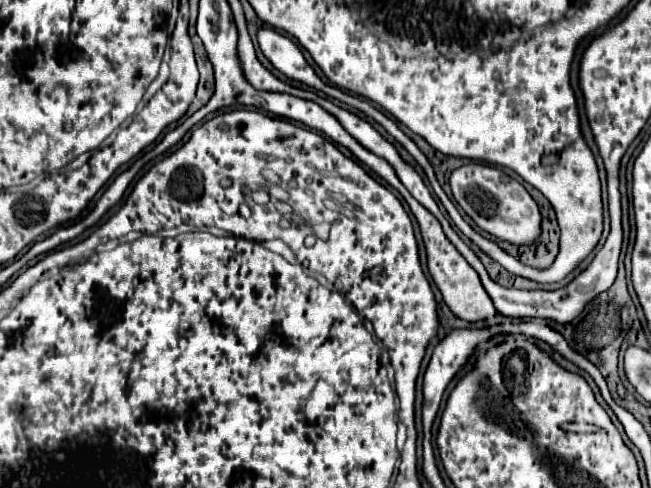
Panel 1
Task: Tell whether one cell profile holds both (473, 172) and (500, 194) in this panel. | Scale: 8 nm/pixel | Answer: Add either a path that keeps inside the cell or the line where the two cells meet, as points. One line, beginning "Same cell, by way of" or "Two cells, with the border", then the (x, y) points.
Same cell, by way of (485, 184)

